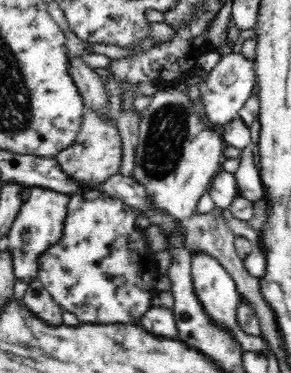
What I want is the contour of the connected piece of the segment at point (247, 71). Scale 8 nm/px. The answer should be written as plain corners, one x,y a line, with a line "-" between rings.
241,51
221,56
216,66
208,73
201,89
203,113
207,115
210,124
217,124
220,128
238,117
247,99
253,94
255,76
254,61
247,60

